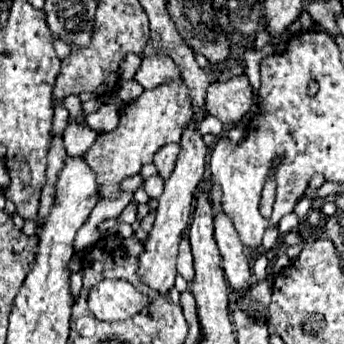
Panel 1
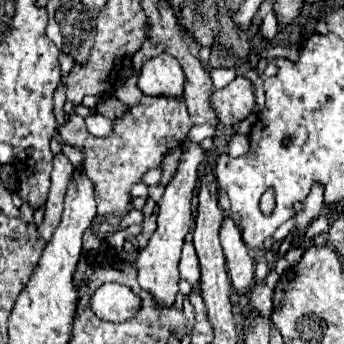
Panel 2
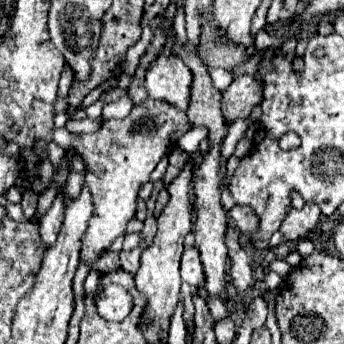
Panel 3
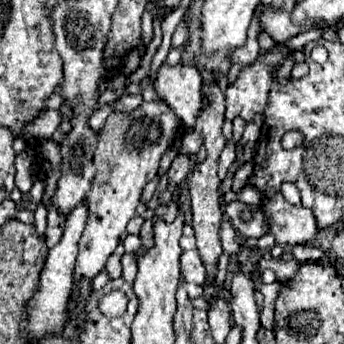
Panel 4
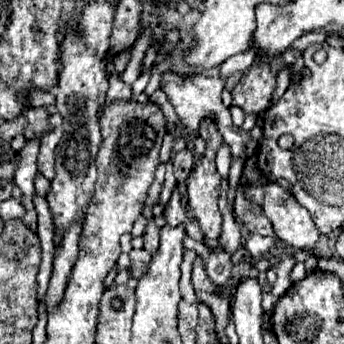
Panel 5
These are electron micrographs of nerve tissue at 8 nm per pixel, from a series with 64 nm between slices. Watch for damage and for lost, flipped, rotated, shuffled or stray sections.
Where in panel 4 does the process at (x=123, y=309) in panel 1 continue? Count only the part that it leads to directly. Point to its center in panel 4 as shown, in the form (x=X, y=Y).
(x=116, y=304)

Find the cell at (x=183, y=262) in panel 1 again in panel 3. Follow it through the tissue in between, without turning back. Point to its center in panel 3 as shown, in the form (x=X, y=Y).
(x=192, y=272)

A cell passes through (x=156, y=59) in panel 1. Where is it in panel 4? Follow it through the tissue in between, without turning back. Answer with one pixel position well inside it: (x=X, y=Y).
(x=185, y=90)

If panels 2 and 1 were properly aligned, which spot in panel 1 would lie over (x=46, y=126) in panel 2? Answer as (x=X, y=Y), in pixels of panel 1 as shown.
(x=45, y=119)

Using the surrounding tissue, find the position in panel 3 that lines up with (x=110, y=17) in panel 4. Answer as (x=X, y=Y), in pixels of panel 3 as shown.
(x=106, y=18)

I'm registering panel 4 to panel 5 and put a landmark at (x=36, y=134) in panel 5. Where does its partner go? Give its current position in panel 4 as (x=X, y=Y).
(x=38, y=133)

